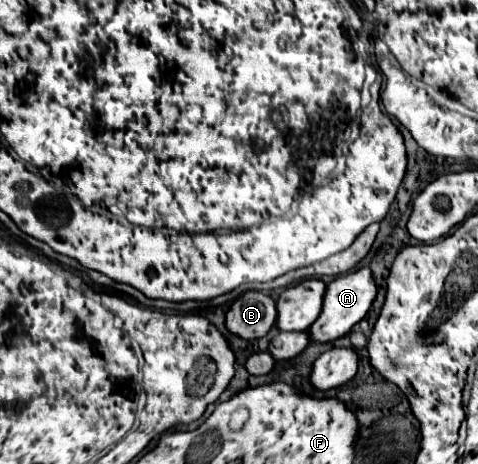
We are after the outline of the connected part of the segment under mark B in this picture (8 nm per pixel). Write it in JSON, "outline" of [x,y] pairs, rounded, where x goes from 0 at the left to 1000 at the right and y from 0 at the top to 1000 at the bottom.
{"outline":[[[513,627],[508,636],[500,636],[471,683],[471,705],[513,731],[542,731],[550,726],[579,688],[579,666],[575,666],[575,649],[546,631],[546,627]]]}

